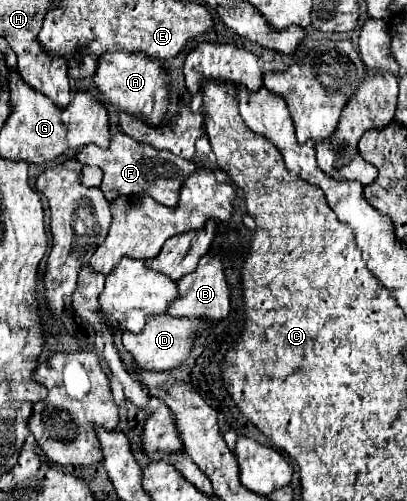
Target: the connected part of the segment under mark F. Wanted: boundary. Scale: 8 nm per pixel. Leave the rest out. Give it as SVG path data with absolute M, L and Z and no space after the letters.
M117 133L109 147L97 147L97 145L87 145L75 155L77 163L81 165L97 165L103 171L103 183L101 191L107 197L107 201L115 201L119 195L131 197L131 195L149 195L155 201L175 207L179 201L179 189L183 181L195 171L195 163L187 161L183 157L177 157L169 151L159 151L151 145L137 143L129 139L125 133Z

